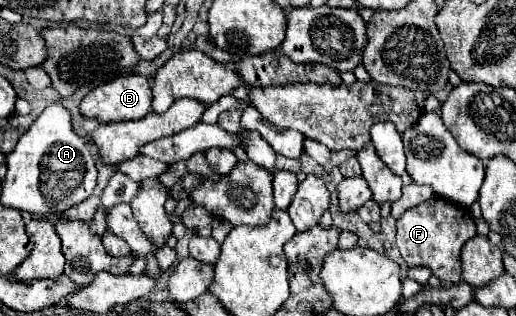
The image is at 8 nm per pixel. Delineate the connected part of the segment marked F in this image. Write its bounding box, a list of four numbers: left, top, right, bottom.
[396,197,476,283]

